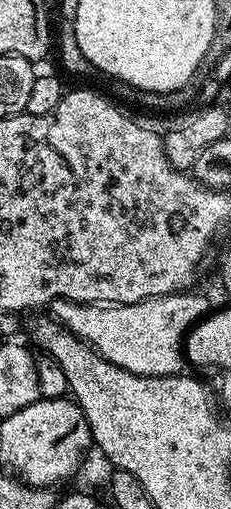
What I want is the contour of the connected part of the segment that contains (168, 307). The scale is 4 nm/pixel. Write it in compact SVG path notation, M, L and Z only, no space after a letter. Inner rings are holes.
M197 291L151 297L129 305L79 305L54 301L50 313L85 344L97 349L110 363L143 377L170 377L186 365L184 343L189 329L210 312L208 301Z

